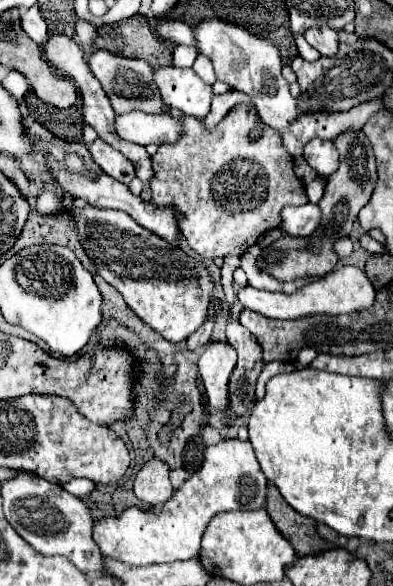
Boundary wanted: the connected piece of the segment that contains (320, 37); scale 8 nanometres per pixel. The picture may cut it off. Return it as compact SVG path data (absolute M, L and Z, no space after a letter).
M321 27L321 29L307 29L305 31L305 39L311 47L315 47L323 57L333 57L337 53L337 31L329 29L329 27Z

